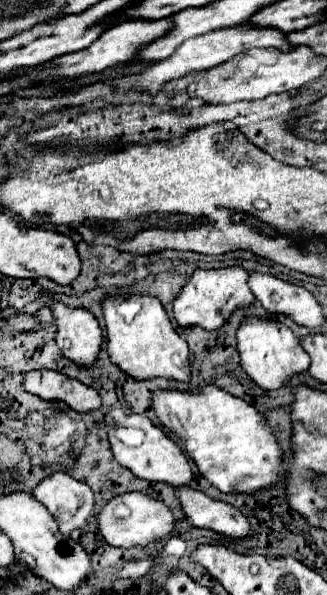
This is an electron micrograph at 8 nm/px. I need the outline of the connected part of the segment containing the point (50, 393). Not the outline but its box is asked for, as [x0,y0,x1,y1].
[24,370,102,414]

